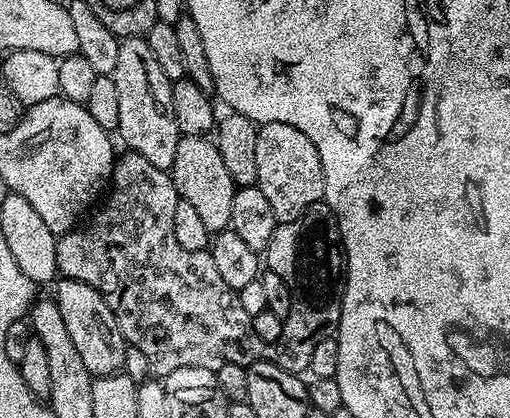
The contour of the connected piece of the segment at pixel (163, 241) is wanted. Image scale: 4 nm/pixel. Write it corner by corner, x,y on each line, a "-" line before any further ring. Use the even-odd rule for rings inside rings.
128,150
122,151
122,153
122,156
120,153
120,155
116,157
113,166
113,174
108,181
107,191
103,196
105,205
103,205
89,221
86,219
84,223
74,228
72,232
65,232
62,236
57,238
55,262
57,263
58,273
60,273
64,279
87,282
87,286
99,290
103,302
107,302
107,306
111,306
111,314
115,314
115,322
123,334
126,345
135,350
140,350
140,352
147,357
150,369
152,369
158,377
164,378
170,376
175,370
183,370
184,368
206,368
207,370
216,372
217,369
227,366
228,364
243,364
248,366
254,364
254,362
259,359
276,361
281,367
288,368
291,372
300,373
303,365
311,358
311,350
315,350
315,346
319,346
319,342
330,339
330,337
336,333
337,327
339,326
339,318
341,317
343,294
345,293
345,243
341,240
341,231
337,225
336,218
333,217
333,211
331,211
328,204
324,202
313,204
299,218
295,218
286,224
278,223
275,234
271,234
271,242
267,242
263,253
264,267
270,272
279,274
279,278
283,278
283,282
289,284
289,289
293,292
293,297
291,298
291,310
283,317
285,321
283,343
278,348
266,346
263,342
263,338
259,338
259,334
255,334
253,318
247,314
247,310
243,310
243,302
239,302
237,289
227,286
227,282
223,282
223,278
219,274
219,269
215,267
215,258
211,258
209,251
183,250
183,246
179,246
179,242
175,242
175,206
177,205
179,197
177,188
173,185
172,175
170,175
166,169
147,162
147,158
143,158
143,154
130,152

